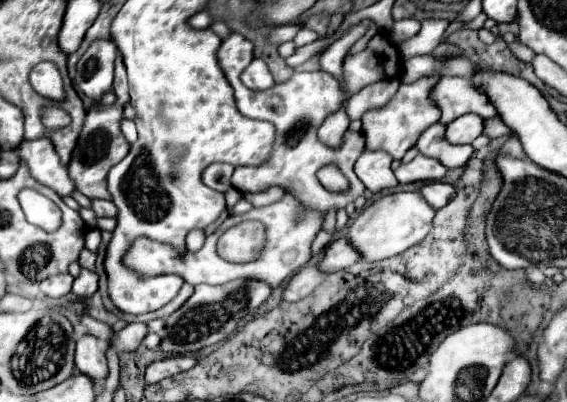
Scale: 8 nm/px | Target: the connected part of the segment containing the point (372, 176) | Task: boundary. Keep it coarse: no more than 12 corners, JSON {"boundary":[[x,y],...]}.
{"boundary":[[363,151],[355,175],[371,193],[397,185],[385,151]]}

